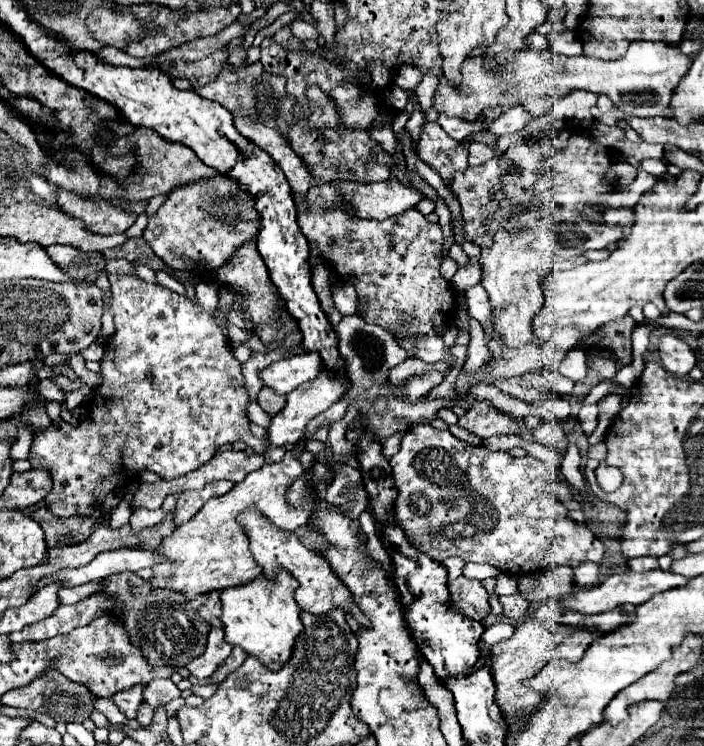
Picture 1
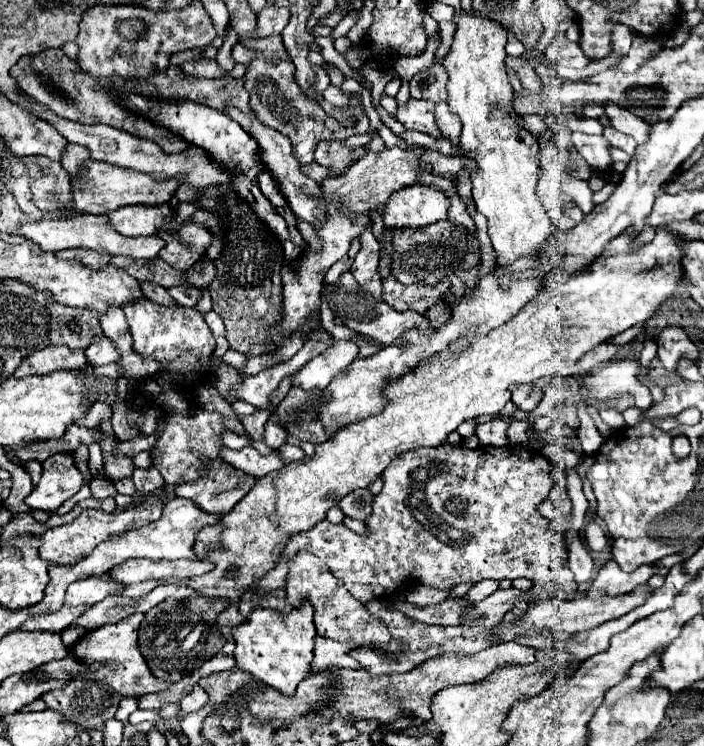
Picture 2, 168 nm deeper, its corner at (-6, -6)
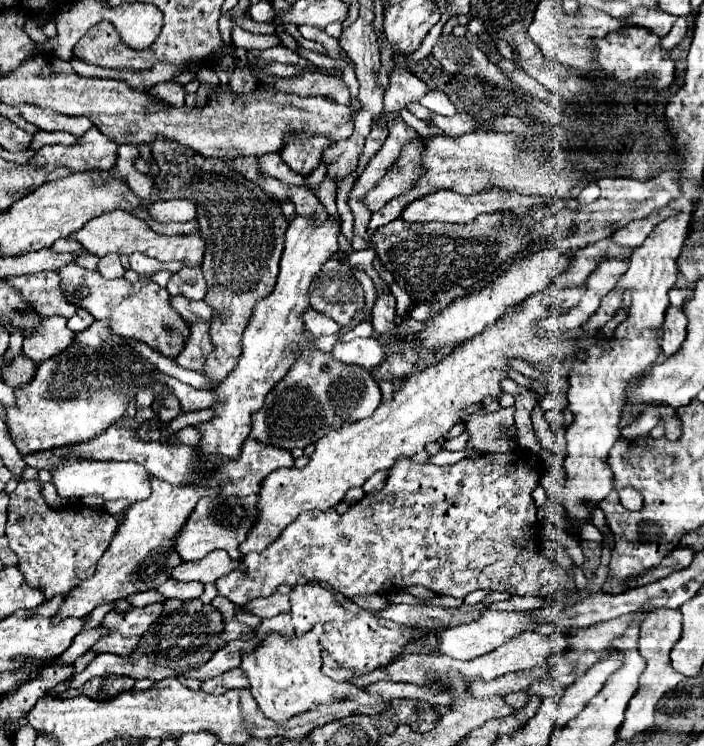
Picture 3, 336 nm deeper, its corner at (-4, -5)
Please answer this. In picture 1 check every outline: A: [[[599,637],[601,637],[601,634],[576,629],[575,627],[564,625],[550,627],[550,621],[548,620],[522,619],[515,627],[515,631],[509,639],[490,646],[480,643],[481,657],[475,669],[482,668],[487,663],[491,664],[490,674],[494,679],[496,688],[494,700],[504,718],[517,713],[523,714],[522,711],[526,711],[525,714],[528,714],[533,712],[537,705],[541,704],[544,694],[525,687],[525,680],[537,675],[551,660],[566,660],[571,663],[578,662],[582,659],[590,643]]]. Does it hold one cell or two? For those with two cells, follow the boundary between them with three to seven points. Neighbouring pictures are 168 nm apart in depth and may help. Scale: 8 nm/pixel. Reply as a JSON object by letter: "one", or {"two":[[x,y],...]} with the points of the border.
{"A":"one"}

